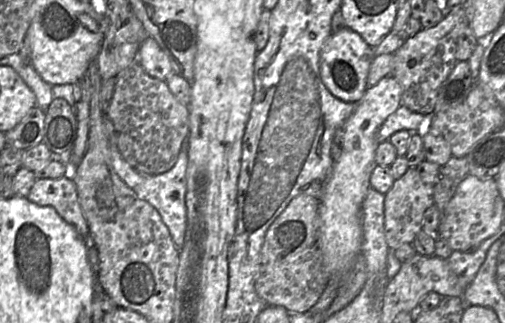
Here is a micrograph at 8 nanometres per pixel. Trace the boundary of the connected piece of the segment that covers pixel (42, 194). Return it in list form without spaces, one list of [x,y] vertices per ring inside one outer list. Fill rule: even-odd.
[[[71,175],[58,179],[37,178],[27,199],[39,206],[53,207],[62,219],[76,229],[87,247],[92,246],[89,227]]]

